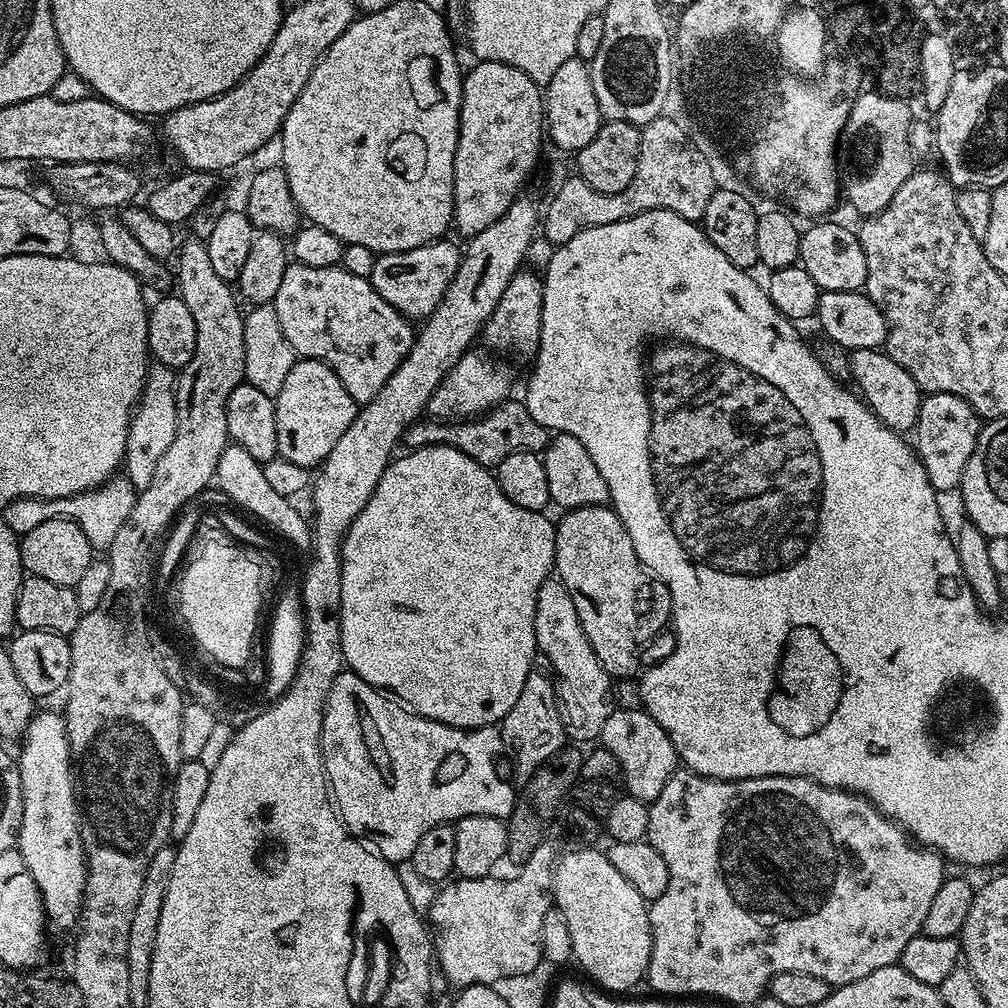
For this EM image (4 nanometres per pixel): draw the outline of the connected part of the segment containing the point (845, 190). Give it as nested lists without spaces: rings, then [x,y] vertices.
[[[879,90],[864,92],[852,101],[852,109],[844,123],[844,130],[840,134],[838,145],[838,175],[840,177],[840,190],[843,199],[848,199],[848,204],[856,212],[861,212],[861,217],[877,216],[880,211],[898,194],[898,186],[906,182],[914,171],[912,165],[912,144],[908,135],[912,132],[912,112],[908,109],[908,100],[899,96],[885,96]]]

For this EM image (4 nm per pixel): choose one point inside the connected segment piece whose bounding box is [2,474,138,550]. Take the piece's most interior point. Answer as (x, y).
(100, 513)

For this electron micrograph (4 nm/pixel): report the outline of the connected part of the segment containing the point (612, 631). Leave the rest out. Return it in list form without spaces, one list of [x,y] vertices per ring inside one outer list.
[[[603,504],[582,506],[567,509],[561,516],[564,517],[556,524],[555,575],[566,586],[566,590],[570,590],[570,598],[574,598],[582,630],[586,630],[586,638],[590,638],[590,646],[598,662],[602,662],[602,666],[608,671],[608,675],[613,678],[635,677],[642,668],[640,640],[654,635],[660,624],[669,623],[672,615],[672,596],[666,590],[661,591],[660,605],[657,608],[652,605],[656,600],[657,581],[640,563],[634,550],[634,542],[630,542],[630,534],[618,518],[615,508]]]

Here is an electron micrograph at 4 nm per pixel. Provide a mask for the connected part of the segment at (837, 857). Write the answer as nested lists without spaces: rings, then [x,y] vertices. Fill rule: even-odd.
[[[678,770],[672,775],[670,782],[662,786],[662,794],[651,801],[648,813],[650,822],[646,839],[654,846],[654,850],[658,850],[658,854],[662,854],[666,861],[666,870],[670,870],[666,894],[651,901],[648,910],[652,953],[646,984],[653,988],[653,993],[664,998],[717,996],[732,1004],[752,1006],[765,995],[772,979],[786,970],[802,970],[806,974],[814,974],[833,986],[858,982],[858,978],[866,978],[866,974],[874,974],[874,970],[882,970],[882,966],[890,966],[899,961],[902,950],[906,950],[906,942],[921,935],[930,902],[934,902],[934,894],[938,894],[946,879],[944,857],[939,852],[921,850],[899,824],[881,814],[869,803],[867,797],[843,789],[823,787],[805,776],[712,780],[709,776],[699,776],[696,772]]]

